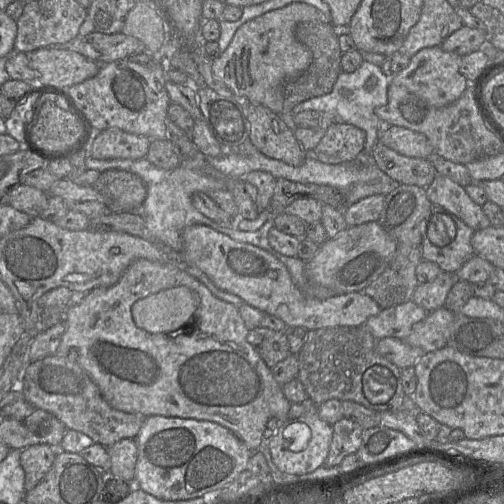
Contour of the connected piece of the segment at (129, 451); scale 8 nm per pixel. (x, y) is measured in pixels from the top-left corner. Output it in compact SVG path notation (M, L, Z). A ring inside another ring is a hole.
M122 439L107 449L111 458L108 476L133 483L138 457L135 439Z

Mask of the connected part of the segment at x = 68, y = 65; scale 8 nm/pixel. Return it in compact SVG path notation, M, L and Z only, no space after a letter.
M45 47L26 54L30 67L38 74L38 83L55 86L63 90L96 76L100 68L100 64L67 49Z

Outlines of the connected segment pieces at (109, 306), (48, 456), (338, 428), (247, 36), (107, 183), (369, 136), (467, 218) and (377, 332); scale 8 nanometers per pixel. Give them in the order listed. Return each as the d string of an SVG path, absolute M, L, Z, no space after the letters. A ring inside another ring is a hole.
M138 259L124 271L118 282L113 286L97 287L84 296L77 296L74 303L67 307L65 313L66 329L54 355L75 360L97 385L103 399L116 410L141 414L145 417L160 415L165 417L179 417L184 419L216 422L232 431L241 441L244 442L251 452L256 452L263 441L263 433L268 420L276 418L281 422L287 421L289 419L288 412L291 402L285 397L282 386L274 379L271 368L266 365L259 353L247 341L247 336L250 330L246 327L239 313L238 307L214 296L202 282L185 271L185 266L187 265L183 265L178 262L154 262L146 259ZM178 286L187 287L199 296L199 305L194 317L192 318L193 322L190 326L183 329L178 335L170 336L164 333L150 333L135 325L131 314L131 307L136 301L162 290Z
M34 444L24 448L20 464L25 472L24 487L29 492L34 489L51 468L57 449L48 444Z
M346 417L334 423L332 430L326 467L338 466L345 456L356 453L363 440L363 427Z
M300 2L269 11L244 23L235 32L227 49L212 61L214 77L224 83L236 98L244 98L251 104L261 105L276 114L281 114L284 84L289 79L306 71L312 62L310 49L296 37L296 28L304 22L326 23L321 11L312 5Z
M113 169L100 173L92 187L102 195L112 213L140 214L147 195L141 178L122 170Z
M363 61L354 72L341 72L330 93L299 103L293 108L292 114L312 110L321 114L334 115L343 123L358 127L366 134L363 154L371 155L375 143L380 140L380 120L375 110L388 102L388 87L391 76L386 75L382 69L383 64L379 67Z
M436 175L425 188L428 199L434 206L441 206L456 215L474 231L491 225L482 206L474 202L466 189L446 176Z
M412 300L382 309L379 314L370 316L365 326L377 340L386 337L405 339L414 324L423 320L428 312Z

